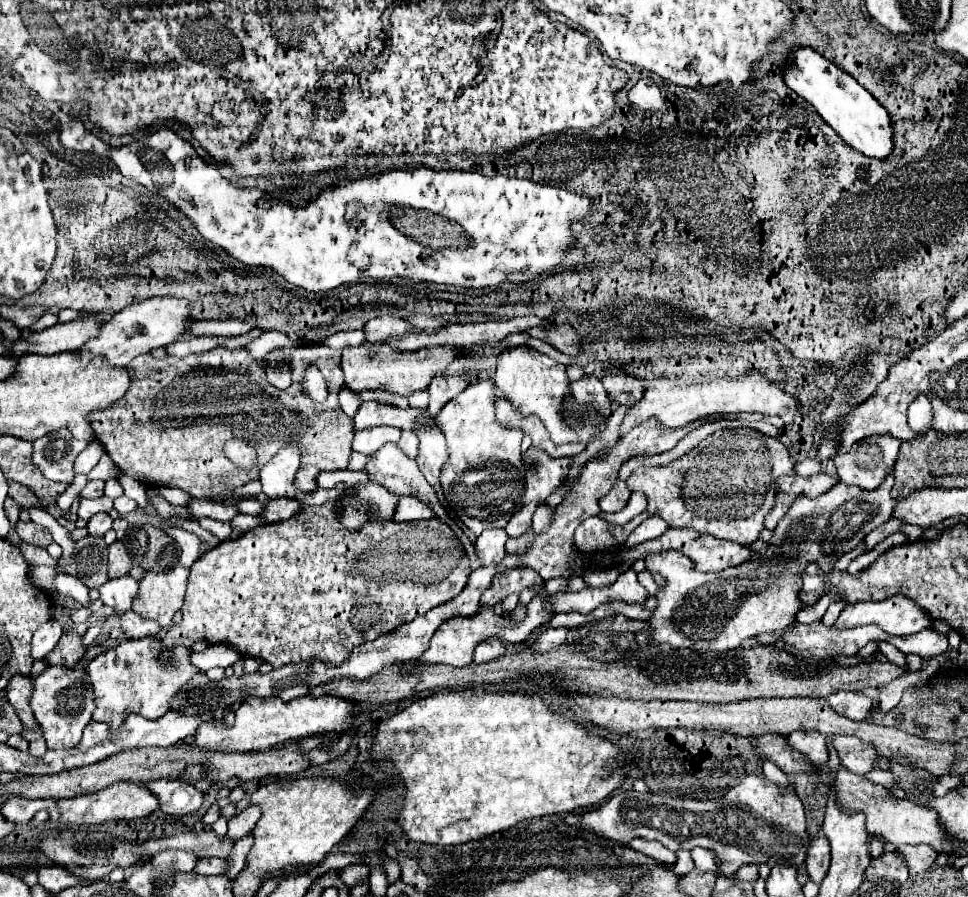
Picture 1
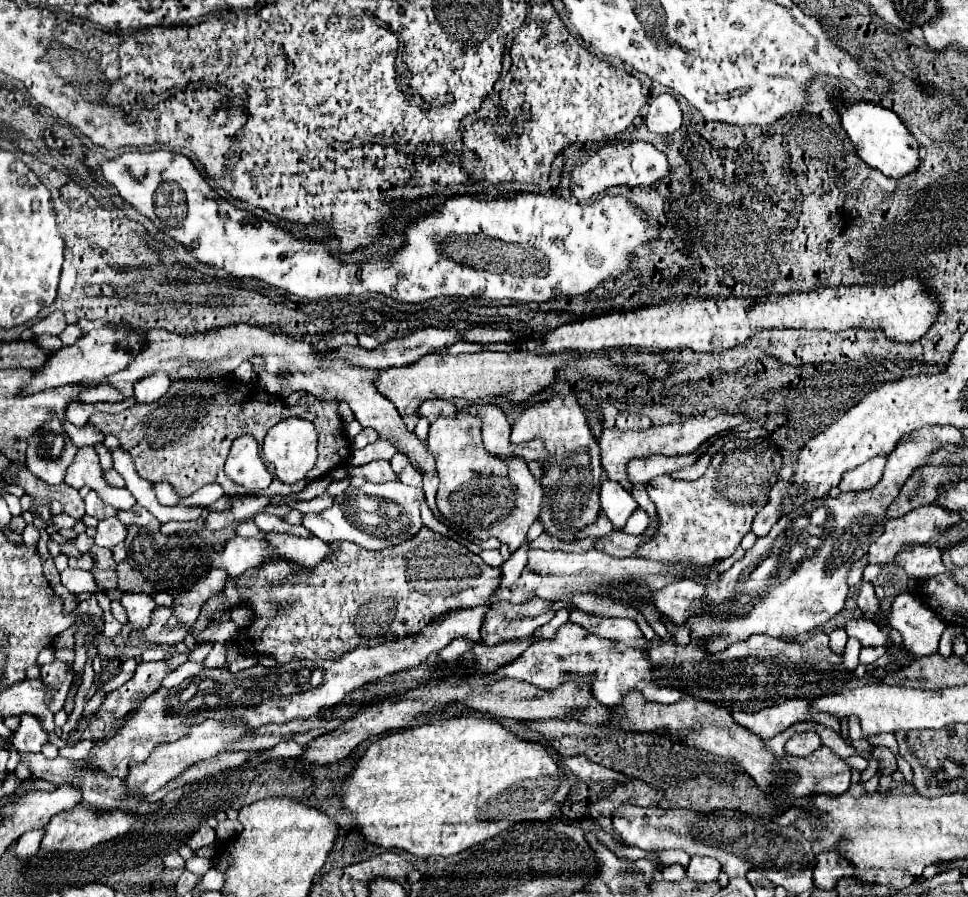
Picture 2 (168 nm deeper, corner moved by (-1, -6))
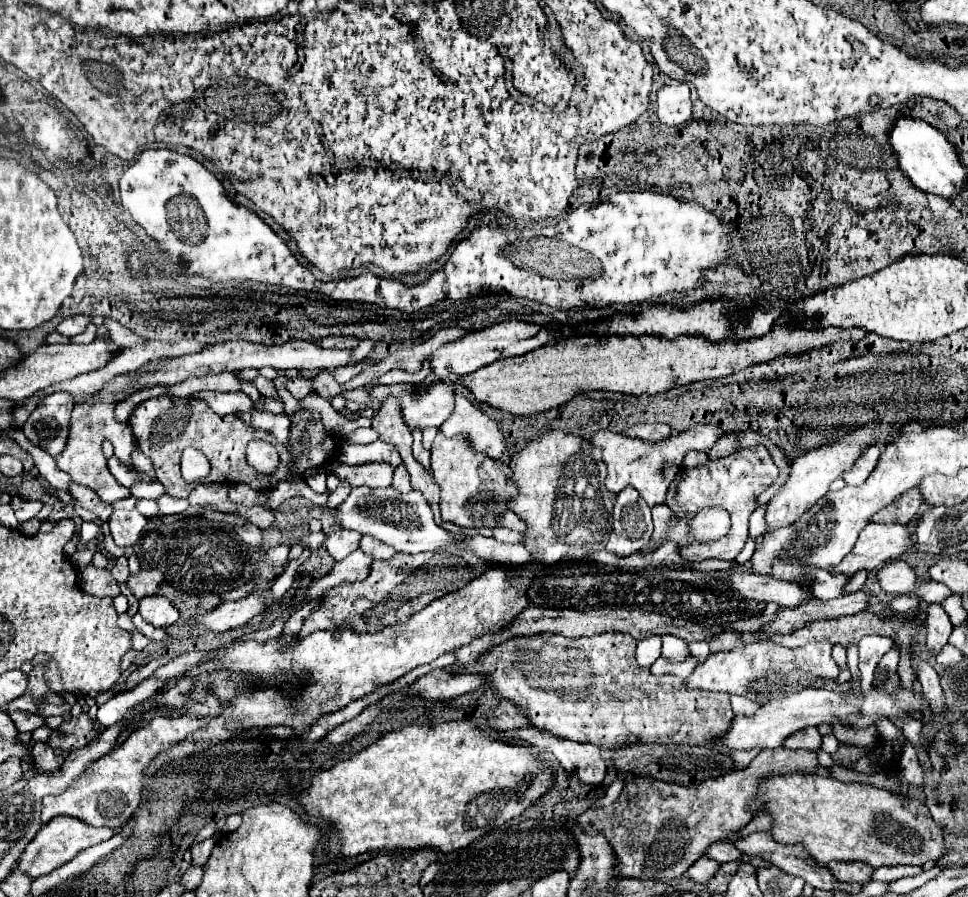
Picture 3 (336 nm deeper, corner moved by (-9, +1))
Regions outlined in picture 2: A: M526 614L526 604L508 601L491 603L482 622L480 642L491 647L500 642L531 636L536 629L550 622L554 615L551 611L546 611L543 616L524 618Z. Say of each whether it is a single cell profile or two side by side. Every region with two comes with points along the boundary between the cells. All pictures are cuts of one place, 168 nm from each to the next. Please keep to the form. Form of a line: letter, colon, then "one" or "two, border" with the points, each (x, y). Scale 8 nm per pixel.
A: one

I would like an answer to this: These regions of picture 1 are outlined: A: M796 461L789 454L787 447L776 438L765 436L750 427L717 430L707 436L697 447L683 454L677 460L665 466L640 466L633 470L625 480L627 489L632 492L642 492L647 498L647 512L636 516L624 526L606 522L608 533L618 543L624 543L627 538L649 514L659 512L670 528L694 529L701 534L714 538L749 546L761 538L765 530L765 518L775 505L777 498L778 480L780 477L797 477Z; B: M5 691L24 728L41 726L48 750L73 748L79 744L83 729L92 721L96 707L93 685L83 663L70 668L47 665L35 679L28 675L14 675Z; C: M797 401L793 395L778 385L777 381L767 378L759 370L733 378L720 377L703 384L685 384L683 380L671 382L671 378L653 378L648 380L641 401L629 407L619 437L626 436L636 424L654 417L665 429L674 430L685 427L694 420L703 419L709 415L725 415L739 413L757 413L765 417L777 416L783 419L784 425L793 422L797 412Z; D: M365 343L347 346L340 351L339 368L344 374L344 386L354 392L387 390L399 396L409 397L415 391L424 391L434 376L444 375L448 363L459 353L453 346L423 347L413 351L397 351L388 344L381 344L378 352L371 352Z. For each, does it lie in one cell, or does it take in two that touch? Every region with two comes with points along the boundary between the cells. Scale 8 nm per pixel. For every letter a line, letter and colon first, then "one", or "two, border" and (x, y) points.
A: one
B: two, border (34, 679), (32, 694), (29, 697), (29, 706), (37, 723)
C: one
D: one

